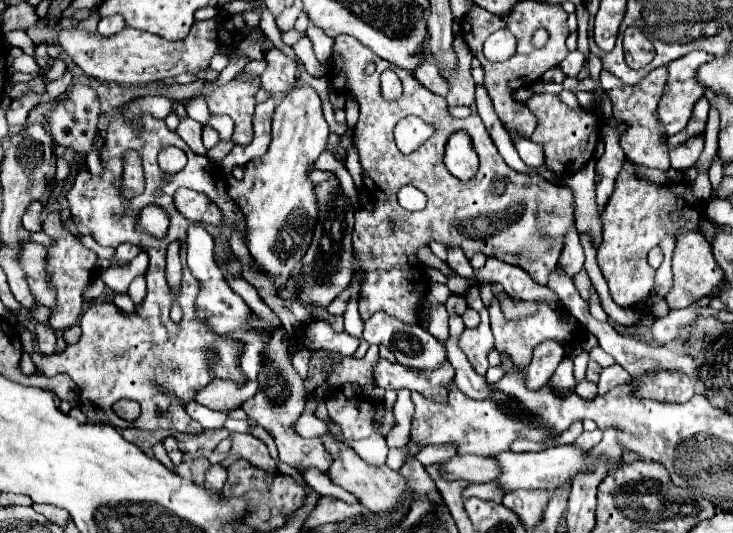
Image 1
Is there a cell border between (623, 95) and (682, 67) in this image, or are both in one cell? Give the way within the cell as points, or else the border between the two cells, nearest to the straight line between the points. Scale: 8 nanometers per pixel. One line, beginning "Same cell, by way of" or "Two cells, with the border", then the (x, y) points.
Two cells, with the border (666, 67), (668, 78), (658, 105), (658, 121), (663, 127), (666, 137)

